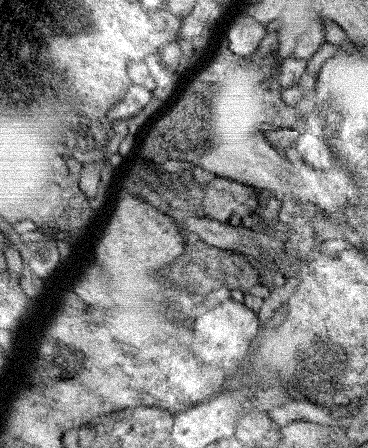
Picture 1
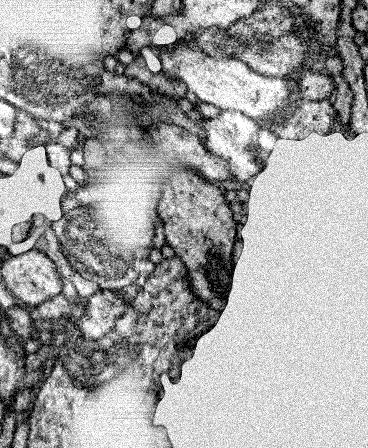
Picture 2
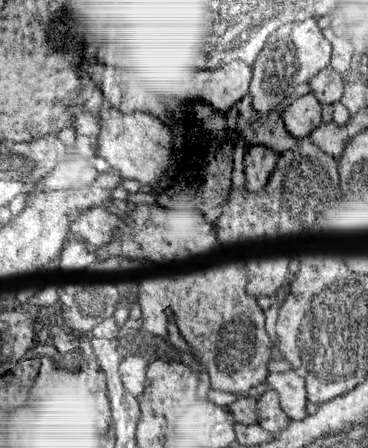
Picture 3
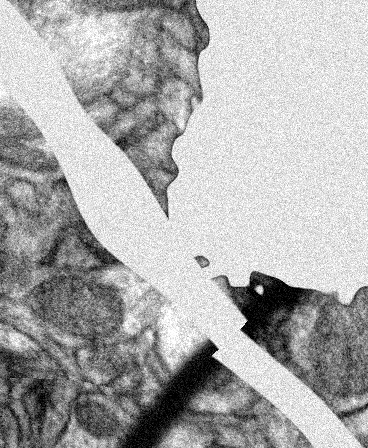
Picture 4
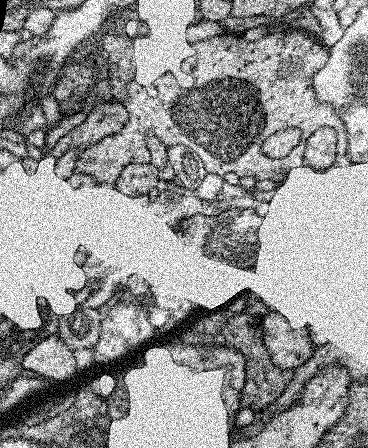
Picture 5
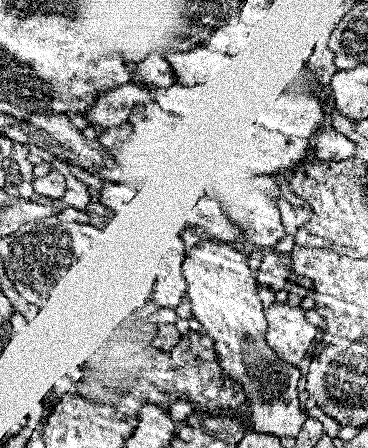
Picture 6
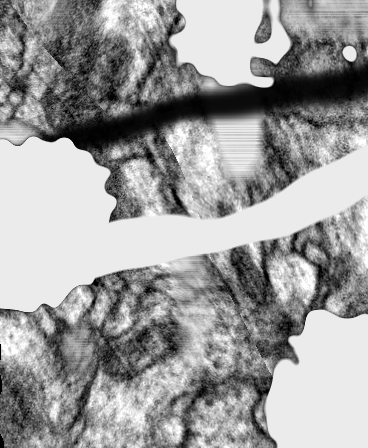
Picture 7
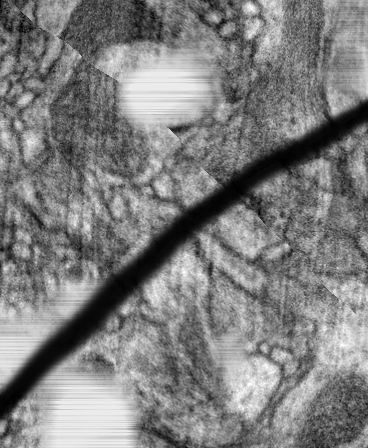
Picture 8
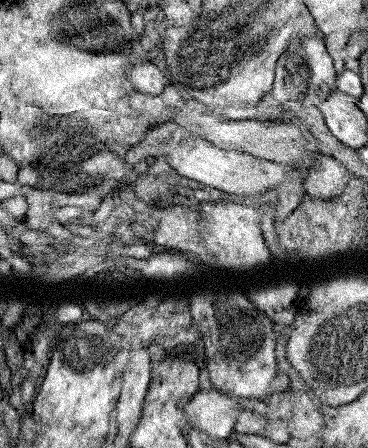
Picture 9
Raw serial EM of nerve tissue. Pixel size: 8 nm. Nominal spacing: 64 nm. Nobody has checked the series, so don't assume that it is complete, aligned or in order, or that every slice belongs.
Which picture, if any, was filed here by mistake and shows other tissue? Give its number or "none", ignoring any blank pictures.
5

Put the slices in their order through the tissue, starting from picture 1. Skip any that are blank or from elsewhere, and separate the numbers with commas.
1, 8, 7, 2, 6, 9, 4, 3

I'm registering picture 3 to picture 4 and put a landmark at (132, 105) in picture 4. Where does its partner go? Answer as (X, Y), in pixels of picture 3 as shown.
(79, 150)

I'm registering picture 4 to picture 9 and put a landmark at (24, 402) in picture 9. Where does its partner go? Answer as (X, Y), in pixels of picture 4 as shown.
(43, 444)

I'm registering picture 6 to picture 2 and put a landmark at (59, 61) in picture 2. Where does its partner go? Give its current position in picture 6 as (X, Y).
(14, 72)

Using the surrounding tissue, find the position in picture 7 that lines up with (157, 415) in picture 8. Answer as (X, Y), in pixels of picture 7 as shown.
(240, 366)

